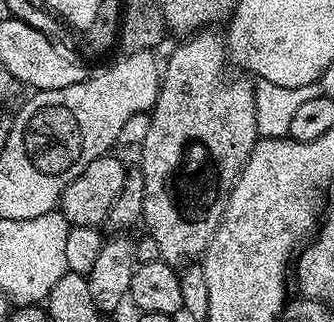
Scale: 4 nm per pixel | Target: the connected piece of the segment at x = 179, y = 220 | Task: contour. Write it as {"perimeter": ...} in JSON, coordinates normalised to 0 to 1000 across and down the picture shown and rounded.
{"perimeter":[[[638,87],[587,96],[563,109],[551,124],[542,124],[542,134],[509,161],[506,196],[491,196],[488,205],[482,283],[470,292],[470,320],[461,323],[446,354],[449,394],[440,429],[416,450],[416,472],[422,472],[416,522],[428,534],[428,702],[446,711],[437,714],[443,736],[458,739],[464,758],[476,758],[473,780],[482,786],[479,811],[497,814],[521,832],[551,832],[587,817],[611,792],[614,773],[632,758],[632,745],[668,683],[668,658],[680,646],[680,621],[704,584],[710,553],[722,543],[722,525],[746,503],[751,472],[763,460],[763,447],[775,438],[769,376],[763,373],[760,258],[731,227],[701,214],[692,202],[689,171],[680,165],[677,109],[671,102],[647,106],[644,96],[647,90]]]}

